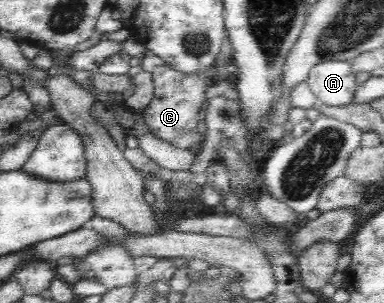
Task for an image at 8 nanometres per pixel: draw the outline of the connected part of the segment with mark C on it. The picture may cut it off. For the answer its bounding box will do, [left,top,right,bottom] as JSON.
[142,52,236,151]

